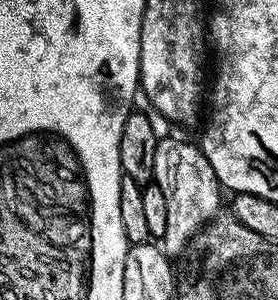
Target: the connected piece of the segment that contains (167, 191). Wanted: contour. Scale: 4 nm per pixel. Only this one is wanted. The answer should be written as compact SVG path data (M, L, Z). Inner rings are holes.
M172 135L160 137L157 143L157 151L153 155L153 183L161 187L161 195L165 195L165 211L169 215L169 219L165 219L161 248L172 259L182 258L199 230L220 212L219 180L196 142L194 145L191 141L182 141L178 135Z

